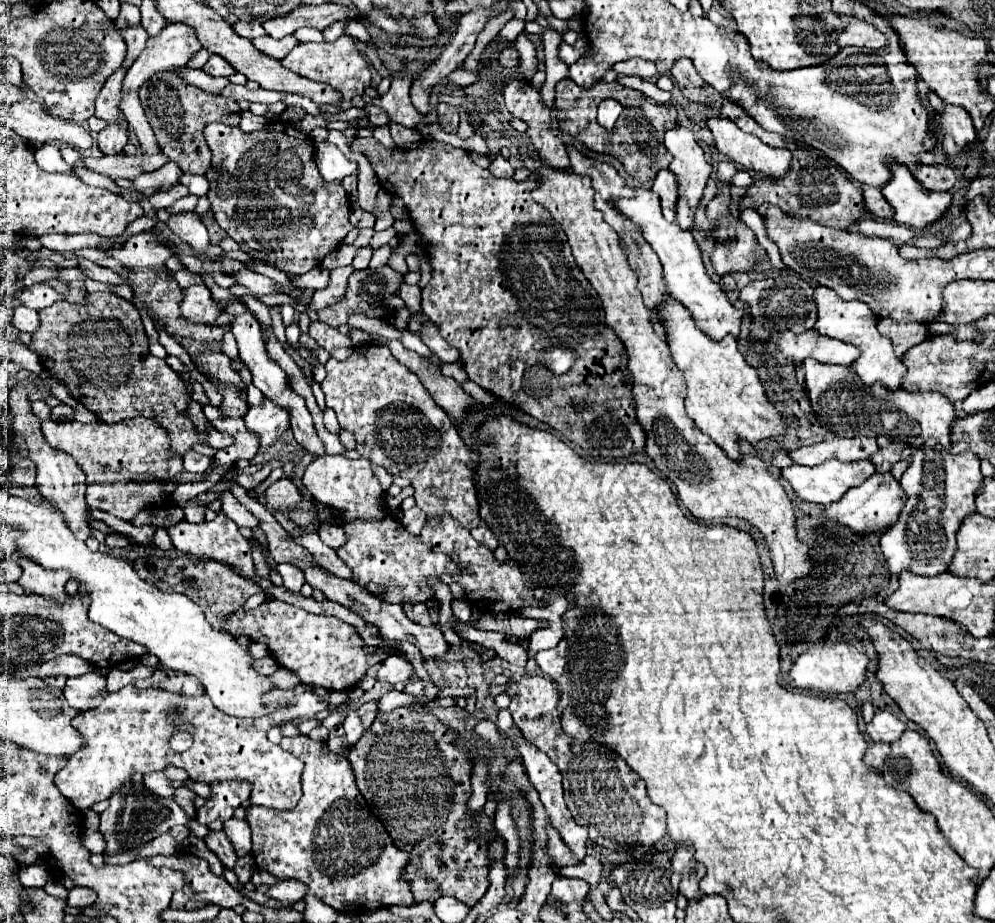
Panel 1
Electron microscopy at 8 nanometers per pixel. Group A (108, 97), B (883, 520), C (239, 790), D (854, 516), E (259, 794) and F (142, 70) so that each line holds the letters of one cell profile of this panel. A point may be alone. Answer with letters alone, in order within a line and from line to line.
A
B D
C
E
F

